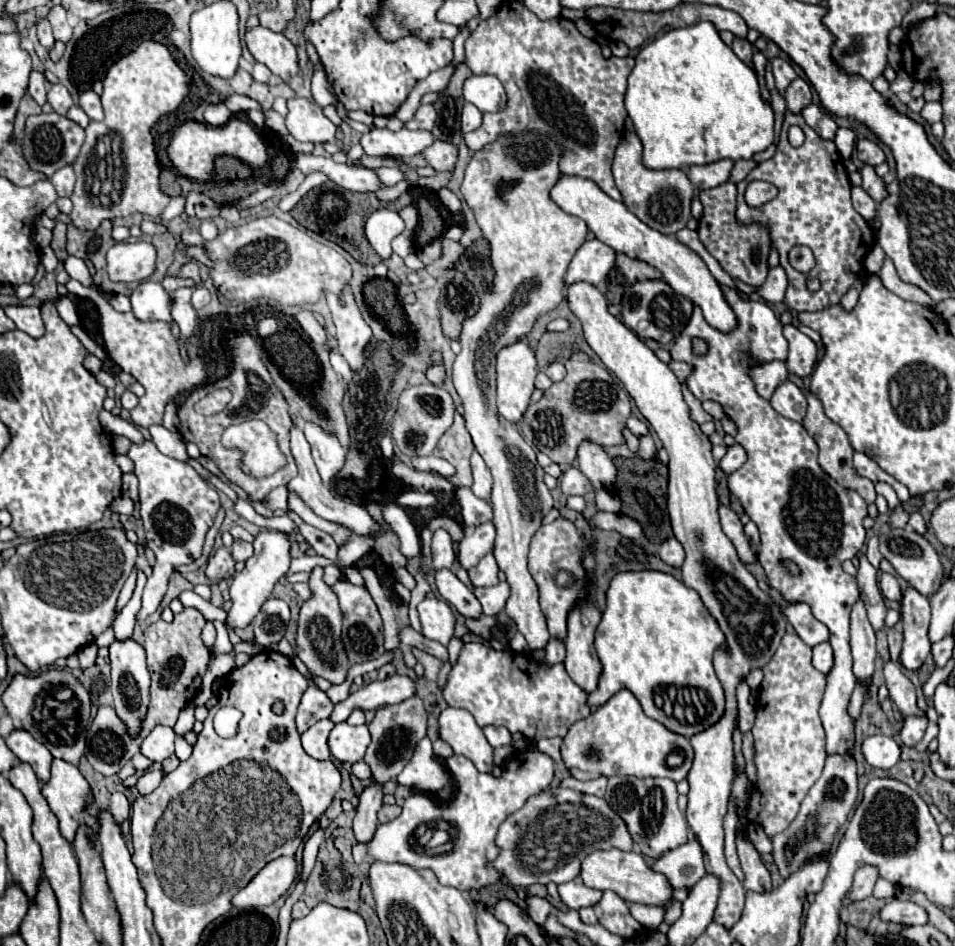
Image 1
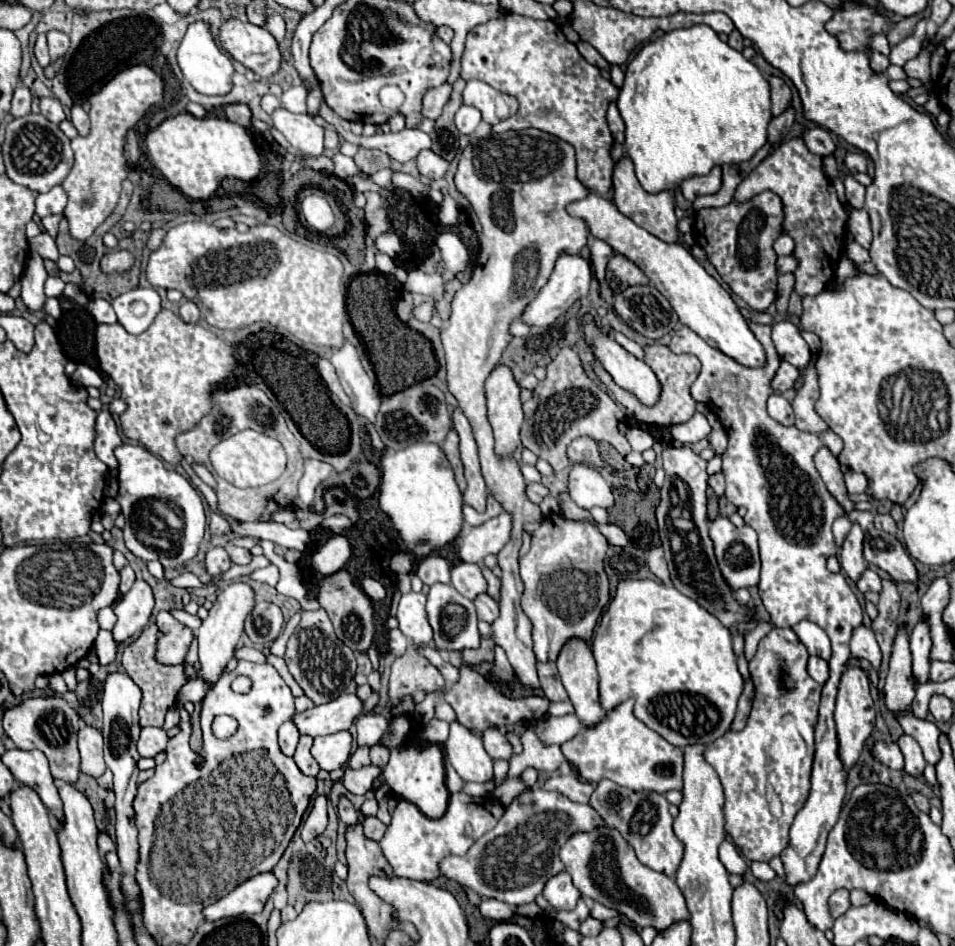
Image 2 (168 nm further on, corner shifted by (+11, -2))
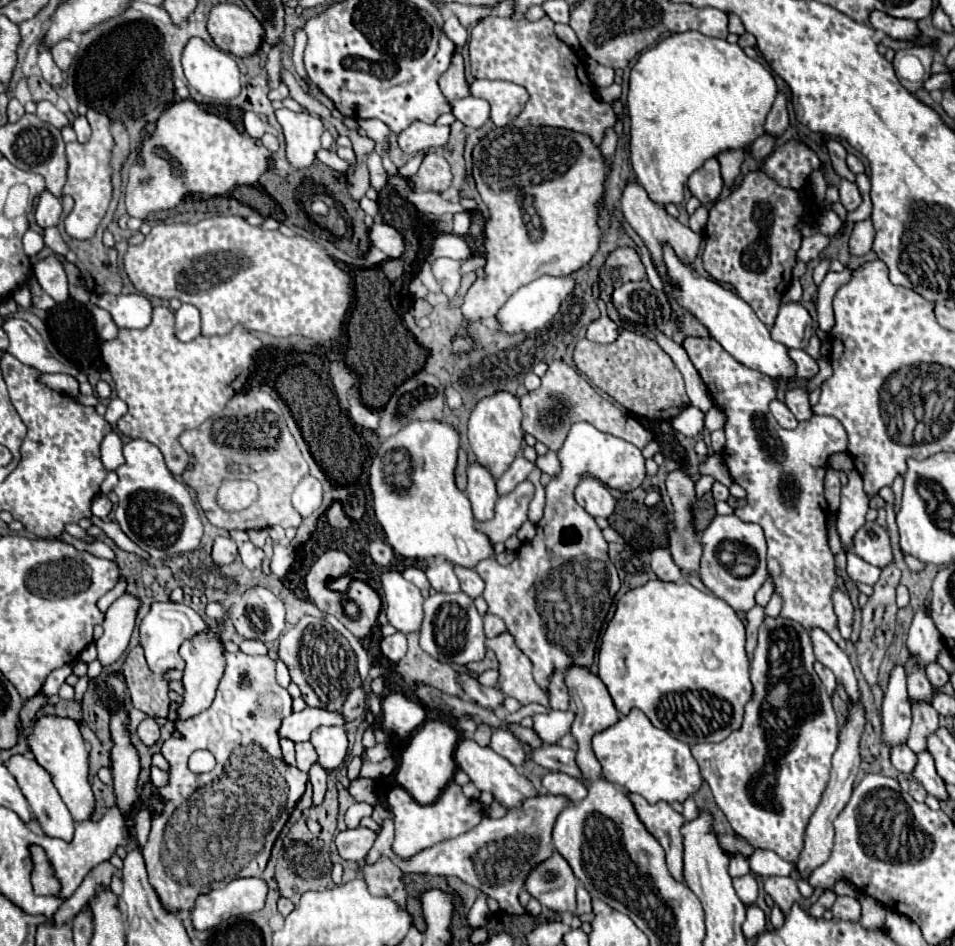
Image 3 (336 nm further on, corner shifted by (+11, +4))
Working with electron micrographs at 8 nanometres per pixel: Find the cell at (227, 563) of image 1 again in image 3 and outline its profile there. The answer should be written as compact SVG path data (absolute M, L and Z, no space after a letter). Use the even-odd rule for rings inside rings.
M217 537L213 543L213 551L211 557L217 565L225 565L225 563L233 563L237 557L237 545L231 537Z

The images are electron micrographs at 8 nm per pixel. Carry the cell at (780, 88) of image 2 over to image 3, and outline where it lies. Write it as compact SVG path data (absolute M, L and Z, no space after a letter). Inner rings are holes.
M779 91L779 95L775 97L775 103L767 115L765 121L765 131L779 137L789 125L789 113L787 113L787 101L785 101L785 93Z

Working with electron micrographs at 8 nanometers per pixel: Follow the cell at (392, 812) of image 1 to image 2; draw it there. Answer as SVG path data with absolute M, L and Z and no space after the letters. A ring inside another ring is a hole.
M367 817L367 819L363 821L363 835L365 835L367 839L381 841L385 829L387 829L387 827L385 827L377 817Z

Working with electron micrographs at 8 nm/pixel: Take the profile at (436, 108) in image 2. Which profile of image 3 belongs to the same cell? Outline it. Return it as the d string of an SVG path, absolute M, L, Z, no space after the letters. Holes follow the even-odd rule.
M459 53L453 55L451 67L441 75L439 89L449 103L469 95L469 87L467 87L467 81L465 81L465 75L463 75L463 57Z

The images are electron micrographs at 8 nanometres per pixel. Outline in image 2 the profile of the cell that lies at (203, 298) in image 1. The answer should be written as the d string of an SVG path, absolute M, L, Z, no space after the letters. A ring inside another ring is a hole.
M187 299L181 301L181 309L179 309L179 315L185 323L197 323L201 313L199 313L199 307L195 303L189 303Z

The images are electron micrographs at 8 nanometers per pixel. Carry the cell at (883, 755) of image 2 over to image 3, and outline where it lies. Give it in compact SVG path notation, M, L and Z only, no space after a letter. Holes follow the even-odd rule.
M897 745L897 749L891 749L891 763L901 773L911 773L917 763L917 757L907 745Z

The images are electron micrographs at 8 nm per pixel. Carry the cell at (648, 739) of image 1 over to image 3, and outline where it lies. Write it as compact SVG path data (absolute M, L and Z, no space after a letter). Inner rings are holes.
M631 709L631 713L623 715L615 725L597 733L591 747L607 781L645 797L649 803L683 803L703 783L689 745L671 737L663 729L653 727L653 723L639 709Z

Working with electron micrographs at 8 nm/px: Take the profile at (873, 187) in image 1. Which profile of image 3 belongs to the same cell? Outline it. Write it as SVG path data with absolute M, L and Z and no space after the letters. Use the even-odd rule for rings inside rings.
M841 179L841 183L839 183L839 195L841 195L841 203L845 205L847 211L857 209L863 201L857 183L851 183L851 181L845 181L845 179Z

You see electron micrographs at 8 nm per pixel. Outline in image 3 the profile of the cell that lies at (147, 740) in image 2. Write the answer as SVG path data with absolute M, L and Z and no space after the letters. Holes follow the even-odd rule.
M151 717L143 719L143 721L139 723L139 727L137 727L137 737L139 737L145 745L157 743L157 741L159 741L159 725L157 725Z

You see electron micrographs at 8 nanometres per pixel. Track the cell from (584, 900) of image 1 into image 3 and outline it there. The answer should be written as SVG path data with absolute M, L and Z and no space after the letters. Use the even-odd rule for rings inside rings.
M553 853L531 871L525 889L551 911L575 911L577 879L559 853Z

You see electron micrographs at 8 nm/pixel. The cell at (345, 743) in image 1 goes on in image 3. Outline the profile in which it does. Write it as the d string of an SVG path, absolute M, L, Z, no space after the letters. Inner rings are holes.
M317 727L311 743L319 755L319 765L327 771L337 769L347 755L347 733L343 727Z

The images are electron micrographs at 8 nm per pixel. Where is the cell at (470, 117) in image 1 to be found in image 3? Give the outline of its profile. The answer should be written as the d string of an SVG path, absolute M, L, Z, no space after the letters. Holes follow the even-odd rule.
M469 95L453 101L451 107L453 107L455 119L459 119L465 127L471 127L471 129L479 129L489 119L489 103L485 99L477 99Z

